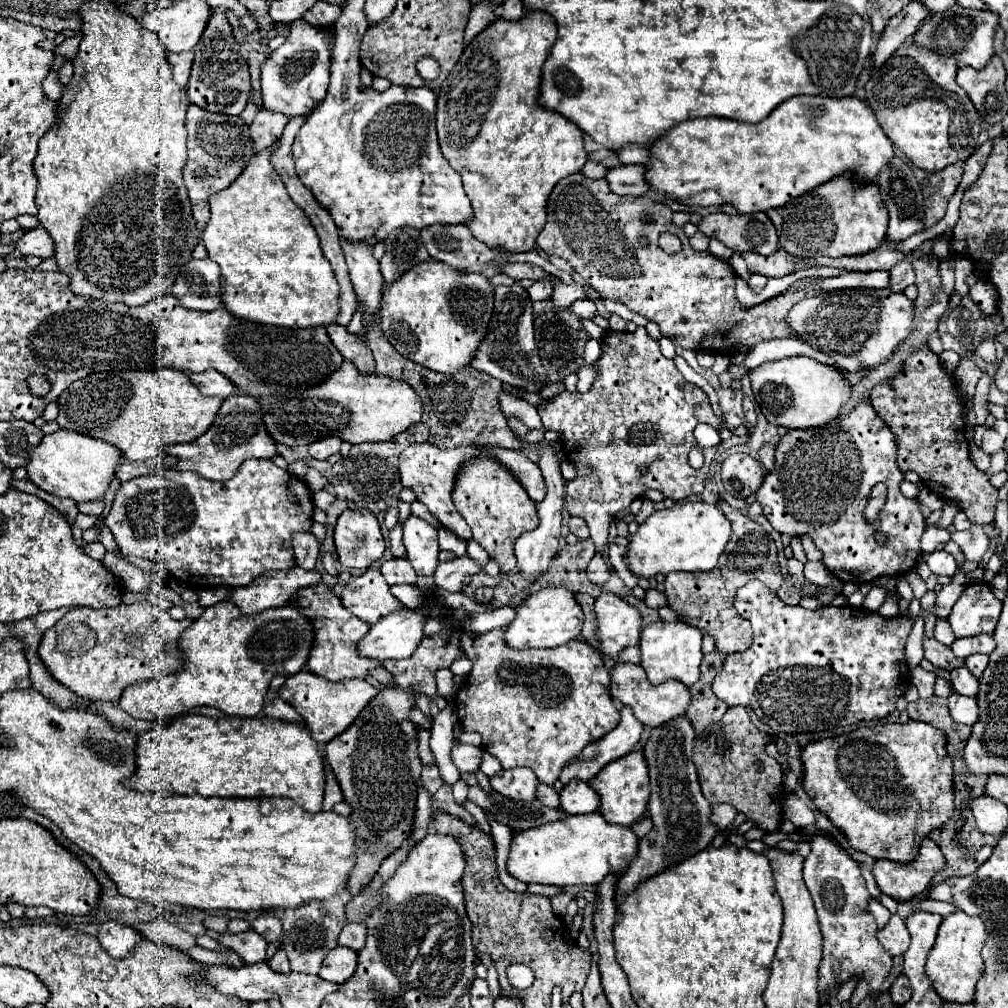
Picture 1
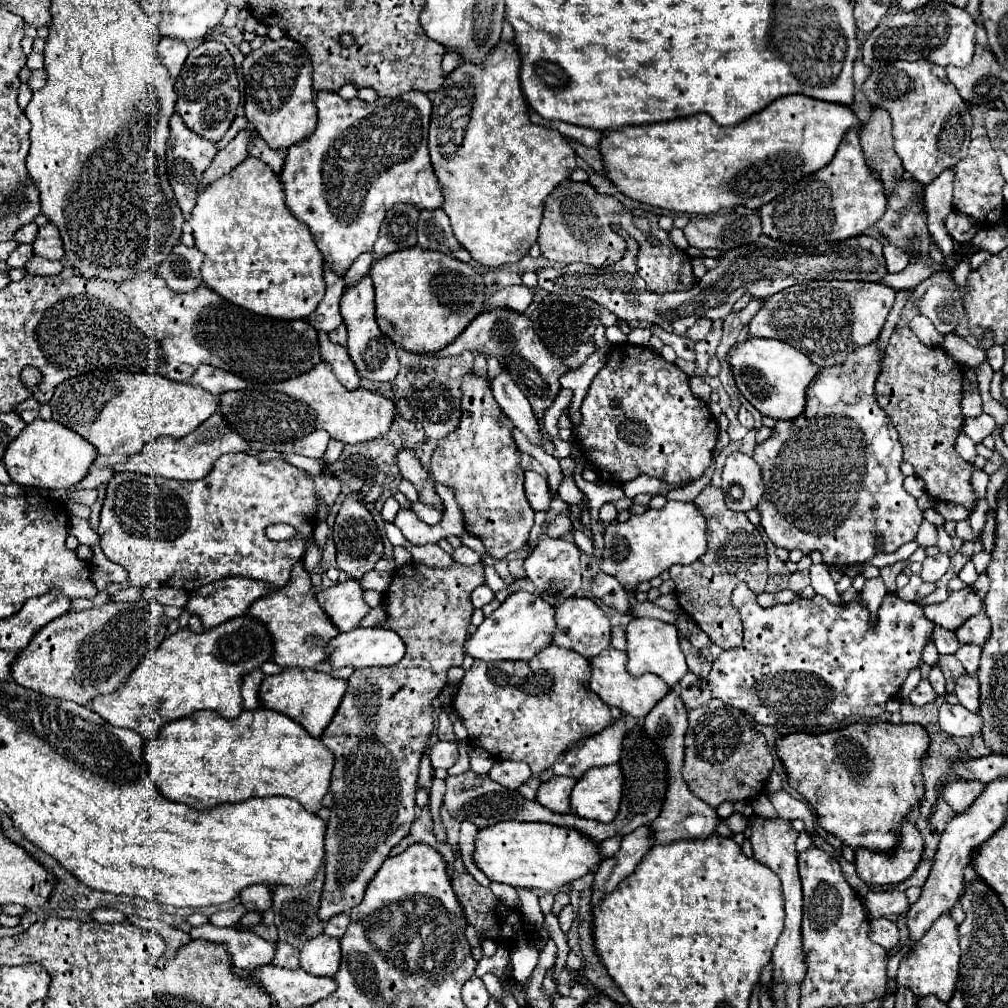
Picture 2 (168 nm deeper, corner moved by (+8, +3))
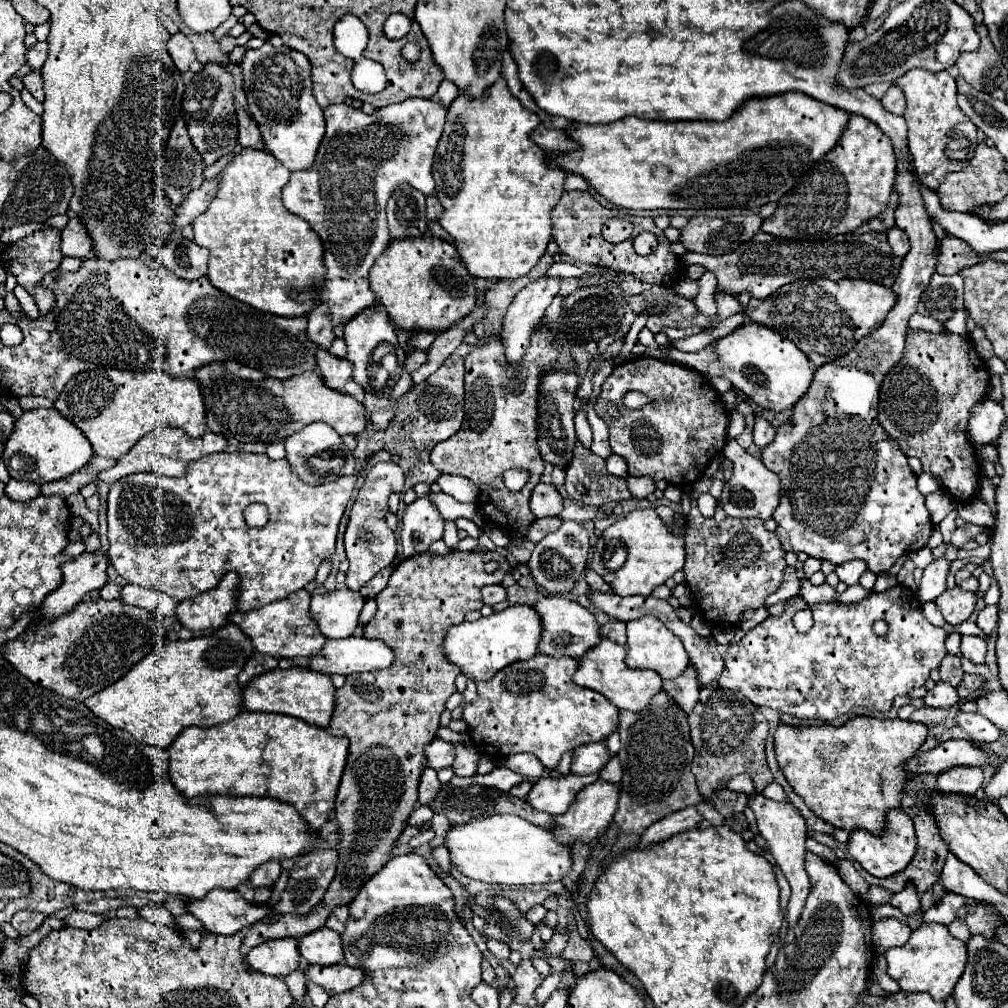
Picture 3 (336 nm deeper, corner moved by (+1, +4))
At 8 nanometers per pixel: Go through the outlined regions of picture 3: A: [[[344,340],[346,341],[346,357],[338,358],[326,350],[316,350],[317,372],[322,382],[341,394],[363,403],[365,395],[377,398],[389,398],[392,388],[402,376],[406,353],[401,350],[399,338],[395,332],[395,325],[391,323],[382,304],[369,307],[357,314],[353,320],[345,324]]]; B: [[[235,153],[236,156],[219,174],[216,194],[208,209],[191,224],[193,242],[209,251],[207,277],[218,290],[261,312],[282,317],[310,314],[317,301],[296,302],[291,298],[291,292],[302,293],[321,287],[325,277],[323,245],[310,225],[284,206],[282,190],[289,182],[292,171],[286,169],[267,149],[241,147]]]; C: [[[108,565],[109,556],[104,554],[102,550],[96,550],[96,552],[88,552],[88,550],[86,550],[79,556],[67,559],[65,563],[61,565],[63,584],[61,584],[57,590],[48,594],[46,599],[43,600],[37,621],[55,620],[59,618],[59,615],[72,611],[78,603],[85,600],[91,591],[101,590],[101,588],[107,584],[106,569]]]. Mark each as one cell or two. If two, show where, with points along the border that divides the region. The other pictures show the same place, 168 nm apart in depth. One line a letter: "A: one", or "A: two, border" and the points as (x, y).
A: two, border (345, 359), (352, 366), (351, 377), (366, 393)
B: one
C: one

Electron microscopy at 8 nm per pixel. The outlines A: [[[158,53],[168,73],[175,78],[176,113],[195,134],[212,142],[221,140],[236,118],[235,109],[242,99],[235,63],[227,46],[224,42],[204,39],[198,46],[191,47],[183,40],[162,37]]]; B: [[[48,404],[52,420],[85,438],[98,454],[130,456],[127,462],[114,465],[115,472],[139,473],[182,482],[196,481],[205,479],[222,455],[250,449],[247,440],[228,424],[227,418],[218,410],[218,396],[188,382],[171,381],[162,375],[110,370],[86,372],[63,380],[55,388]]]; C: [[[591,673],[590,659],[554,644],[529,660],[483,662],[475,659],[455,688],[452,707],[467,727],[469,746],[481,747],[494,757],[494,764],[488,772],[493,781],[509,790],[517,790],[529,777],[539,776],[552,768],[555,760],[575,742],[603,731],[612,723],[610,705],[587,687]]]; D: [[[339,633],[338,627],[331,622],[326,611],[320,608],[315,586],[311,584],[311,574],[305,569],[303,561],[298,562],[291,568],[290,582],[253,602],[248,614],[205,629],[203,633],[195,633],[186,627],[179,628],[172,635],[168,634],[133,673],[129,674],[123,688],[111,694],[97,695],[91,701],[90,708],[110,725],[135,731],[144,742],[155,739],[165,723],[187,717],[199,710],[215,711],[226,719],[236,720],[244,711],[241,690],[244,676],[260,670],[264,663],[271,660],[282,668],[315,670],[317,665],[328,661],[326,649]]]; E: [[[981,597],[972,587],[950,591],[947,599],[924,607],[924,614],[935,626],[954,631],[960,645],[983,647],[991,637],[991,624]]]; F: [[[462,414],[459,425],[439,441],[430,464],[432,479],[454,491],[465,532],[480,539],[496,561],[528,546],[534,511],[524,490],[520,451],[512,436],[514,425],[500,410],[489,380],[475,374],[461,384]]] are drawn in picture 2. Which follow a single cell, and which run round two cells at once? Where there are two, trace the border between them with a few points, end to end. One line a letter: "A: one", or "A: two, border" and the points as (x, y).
A: two, border (191, 47), (183, 63), (175, 79)
B: two, border (217, 410), (184, 436), (180, 438), (158, 436), (147, 442), (130, 456)
C: two, border (494, 760), (508, 759), (524, 762), (529, 767), (532, 775)
D: two, border (247, 614), (258, 618), (273, 637), (273, 659)
E: two, border (983, 611), (980, 610), (974, 614), (954, 632)
F: one

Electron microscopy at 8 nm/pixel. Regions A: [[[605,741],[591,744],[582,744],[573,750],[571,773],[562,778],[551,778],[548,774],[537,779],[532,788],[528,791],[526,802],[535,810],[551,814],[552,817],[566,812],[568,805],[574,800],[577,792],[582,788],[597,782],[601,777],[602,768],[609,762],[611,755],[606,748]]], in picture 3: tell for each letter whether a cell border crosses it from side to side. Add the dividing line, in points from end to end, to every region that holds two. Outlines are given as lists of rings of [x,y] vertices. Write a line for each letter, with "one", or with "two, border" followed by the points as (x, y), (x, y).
A: two, border (570, 773), (586, 775), (597, 772), (599, 774)

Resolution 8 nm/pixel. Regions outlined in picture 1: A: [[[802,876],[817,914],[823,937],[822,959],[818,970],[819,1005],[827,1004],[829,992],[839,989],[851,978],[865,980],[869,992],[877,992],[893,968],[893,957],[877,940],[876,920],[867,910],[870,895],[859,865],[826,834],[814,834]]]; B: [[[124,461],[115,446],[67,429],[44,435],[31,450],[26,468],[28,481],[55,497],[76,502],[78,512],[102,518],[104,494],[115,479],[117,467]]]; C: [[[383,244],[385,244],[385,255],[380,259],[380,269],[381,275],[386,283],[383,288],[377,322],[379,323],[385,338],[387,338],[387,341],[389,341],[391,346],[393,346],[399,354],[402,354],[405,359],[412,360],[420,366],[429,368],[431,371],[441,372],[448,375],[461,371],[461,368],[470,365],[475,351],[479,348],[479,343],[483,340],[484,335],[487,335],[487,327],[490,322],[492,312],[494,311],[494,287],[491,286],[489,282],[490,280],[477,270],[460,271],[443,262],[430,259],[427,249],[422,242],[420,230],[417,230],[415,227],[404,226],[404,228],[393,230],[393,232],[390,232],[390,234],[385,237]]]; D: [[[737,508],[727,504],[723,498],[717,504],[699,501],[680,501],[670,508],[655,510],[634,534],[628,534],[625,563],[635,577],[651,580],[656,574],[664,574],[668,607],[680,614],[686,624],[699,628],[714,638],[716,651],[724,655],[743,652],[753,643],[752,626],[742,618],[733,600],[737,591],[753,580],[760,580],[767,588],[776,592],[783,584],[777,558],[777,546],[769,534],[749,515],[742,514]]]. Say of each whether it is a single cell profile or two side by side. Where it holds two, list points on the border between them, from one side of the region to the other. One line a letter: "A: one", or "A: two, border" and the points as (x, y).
A: one
B: two, border (103, 500), (95, 499), (76, 503)
C: two, border (430, 259), (413, 265), (396, 280), (386, 283)
D: two, border (716, 504), (730, 524), (730, 538), (714, 567), (705, 572), (681, 570), (666, 575)

